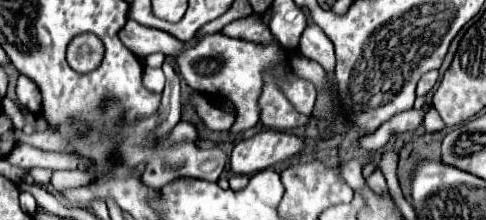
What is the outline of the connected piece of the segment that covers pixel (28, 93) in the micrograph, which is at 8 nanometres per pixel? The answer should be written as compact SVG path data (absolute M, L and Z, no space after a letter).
M20 75L18 77L18 85L16 85L16 95L20 105L24 105L26 109L30 109L32 113L38 113L42 109L42 95L36 83L32 83L30 77Z

